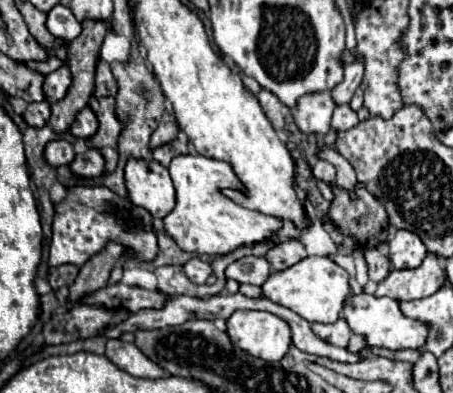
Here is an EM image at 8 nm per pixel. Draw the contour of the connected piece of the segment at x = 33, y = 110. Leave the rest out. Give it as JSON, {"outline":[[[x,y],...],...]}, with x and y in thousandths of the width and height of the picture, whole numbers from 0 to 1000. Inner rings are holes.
{"outline":[[[86,260],[86,265],[64,265],[60,280],[51,285],[51,305],[68,326],[95,326],[113,295],[113,270],[108,260]]]}

